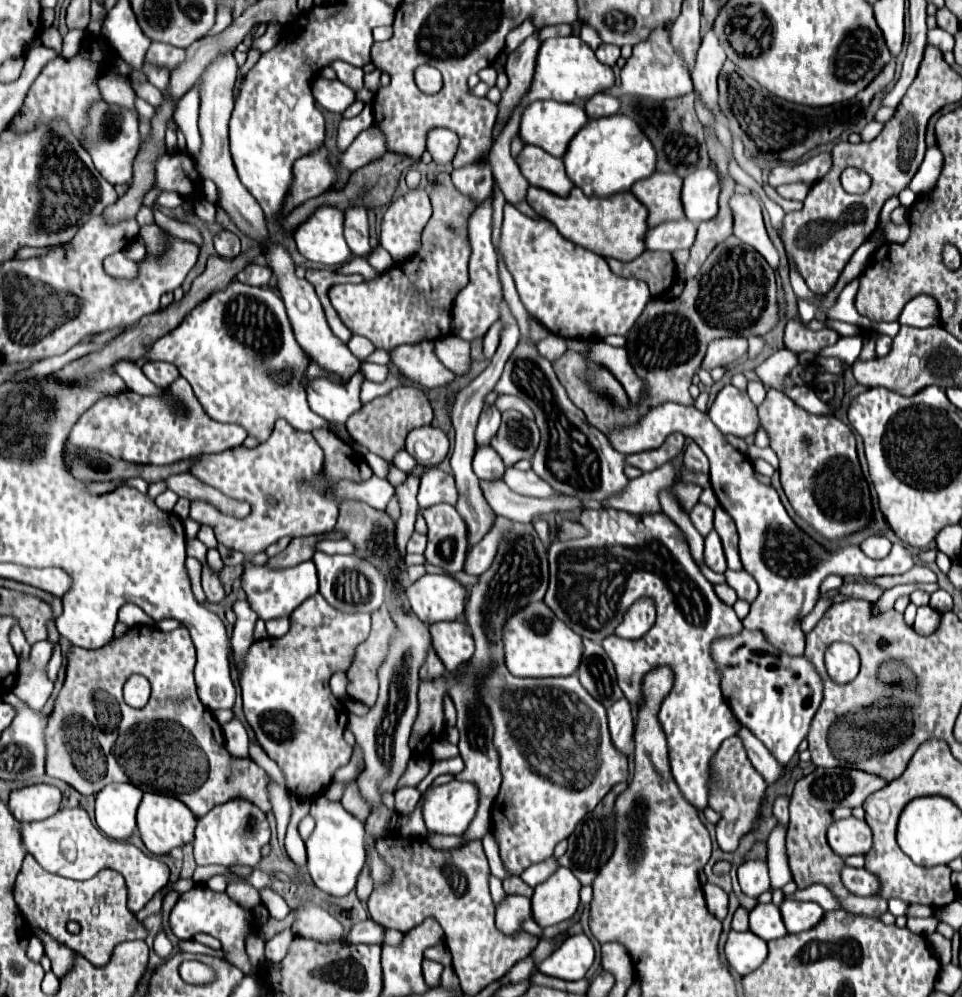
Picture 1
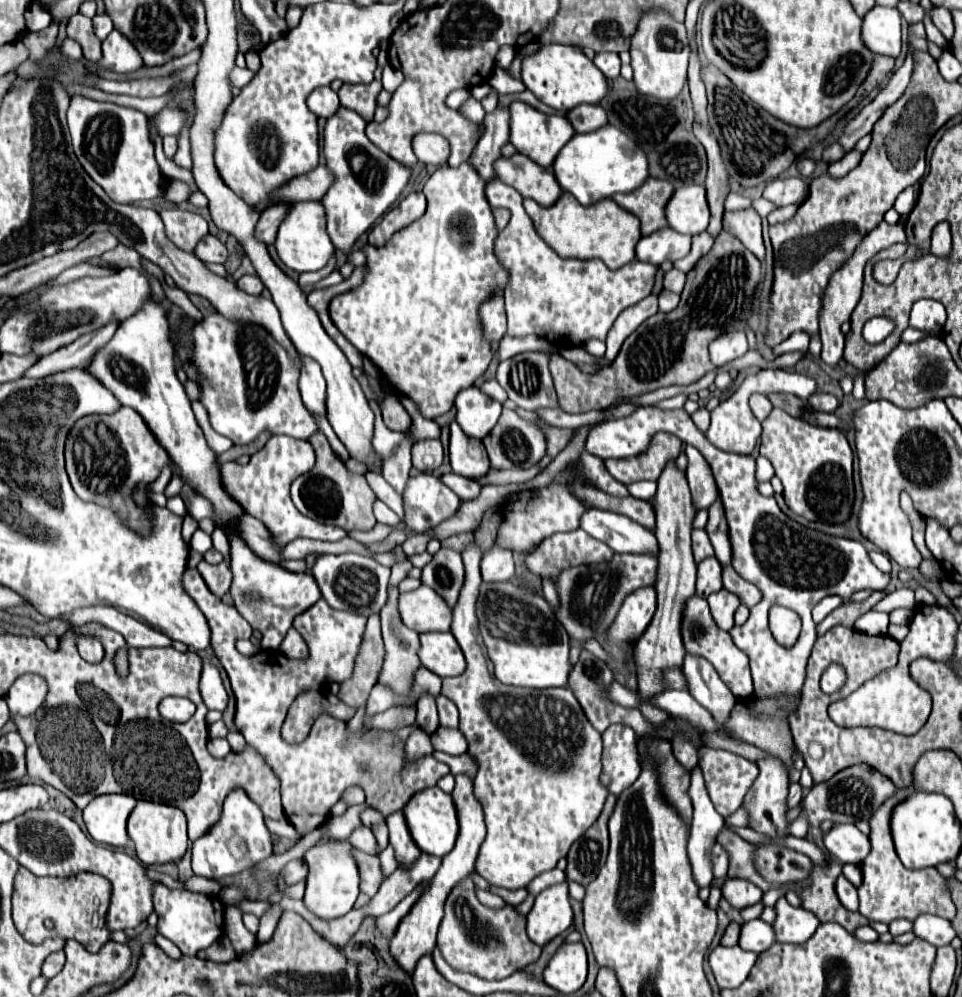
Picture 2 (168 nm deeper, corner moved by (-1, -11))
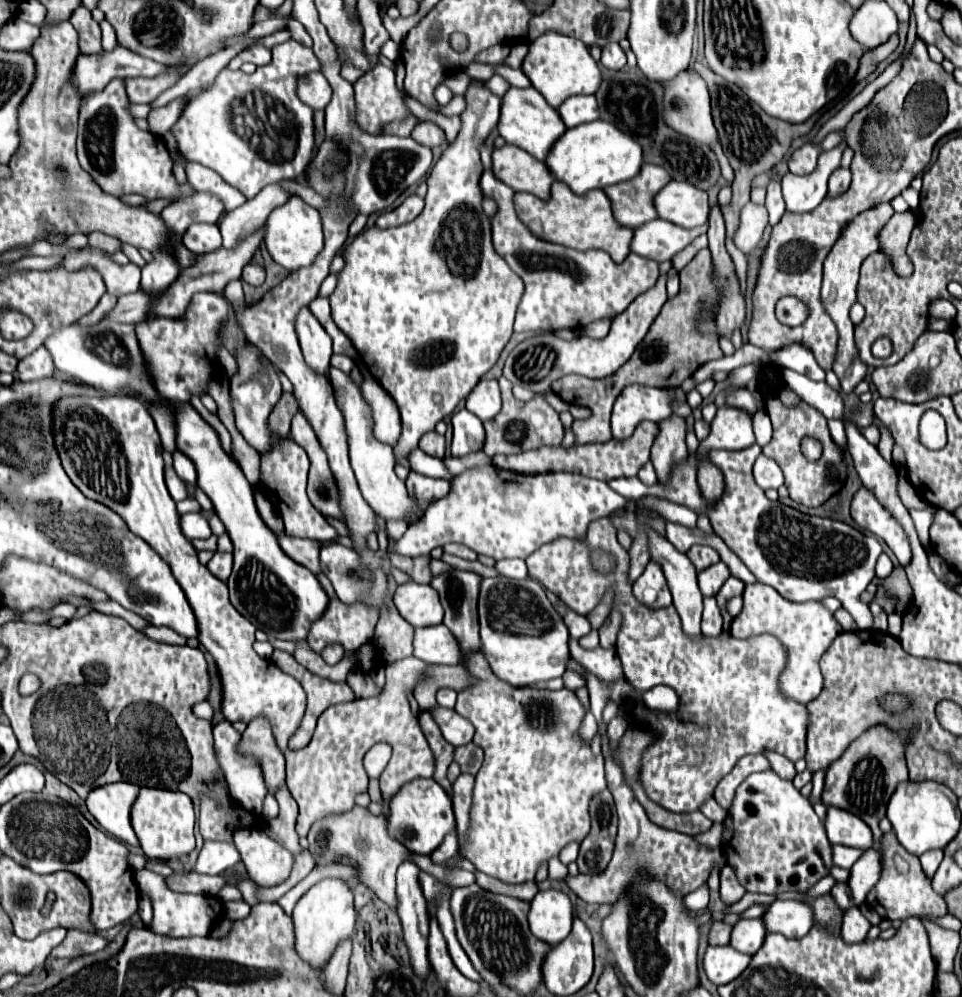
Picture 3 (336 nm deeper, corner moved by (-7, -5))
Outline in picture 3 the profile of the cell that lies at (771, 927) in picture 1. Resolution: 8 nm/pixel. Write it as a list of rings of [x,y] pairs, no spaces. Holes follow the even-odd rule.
[[[740,919],[734,925],[734,935],[730,939],[730,945],[742,953],[754,955],[766,939],[766,925],[762,919]]]

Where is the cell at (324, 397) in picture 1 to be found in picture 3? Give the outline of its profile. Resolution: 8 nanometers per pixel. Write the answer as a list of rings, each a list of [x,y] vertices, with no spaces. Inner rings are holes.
[[[304,307],[298,313],[296,333],[308,367],[316,375],[326,375],[330,367],[330,357],[332,357],[332,339],[330,335],[326,335],[326,331],[318,323],[318,319],[310,313],[308,307]]]

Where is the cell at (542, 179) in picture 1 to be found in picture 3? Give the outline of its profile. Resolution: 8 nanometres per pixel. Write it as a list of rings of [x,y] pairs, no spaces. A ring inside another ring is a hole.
[[[504,145],[492,153],[492,171],[514,191],[526,191],[540,199],[550,199],[550,187],[554,183],[546,163],[534,159],[520,147]]]

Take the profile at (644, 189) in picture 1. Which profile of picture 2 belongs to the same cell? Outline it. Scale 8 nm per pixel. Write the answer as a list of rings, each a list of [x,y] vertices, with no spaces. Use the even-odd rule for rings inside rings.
[[[650,177],[644,185],[640,185],[640,189],[632,193],[616,193],[614,201],[640,219],[642,235],[650,235],[652,231],[666,227],[664,207],[672,193],[674,187],[668,181]]]

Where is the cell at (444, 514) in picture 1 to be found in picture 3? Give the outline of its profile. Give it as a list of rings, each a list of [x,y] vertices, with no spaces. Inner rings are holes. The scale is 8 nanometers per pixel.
[[[450,569],[446,573],[434,575],[430,585],[438,591],[440,603],[444,607],[444,625],[456,635],[458,643],[462,645],[462,653],[470,653],[480,647],[480,625],[478,625],[478,611],[476,611],[476,601],[478,601],[478,583],[480,575],[472,571],[462,571],[462,569]]]

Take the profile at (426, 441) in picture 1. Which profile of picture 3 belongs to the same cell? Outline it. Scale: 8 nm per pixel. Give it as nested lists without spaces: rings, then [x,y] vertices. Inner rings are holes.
[[[436,431],[426,433],[426,435],[420,439],[420,449],[422,449],[426,455],[432,455],[432,457],[442,459],[442,457],[444,457],[444,435],[438,435]]]

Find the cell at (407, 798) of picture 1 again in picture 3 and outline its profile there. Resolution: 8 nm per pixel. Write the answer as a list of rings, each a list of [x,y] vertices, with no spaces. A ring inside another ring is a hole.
[[[404,859],[396,873],[396,897],[398,897],[398,915],[404,927],[406,945],[410,945],[410,959],[414,971],[420,977],[430,973],[428,965],[428,923],[426,923],[426,899],[418,881],[420,867],[412,859]]]

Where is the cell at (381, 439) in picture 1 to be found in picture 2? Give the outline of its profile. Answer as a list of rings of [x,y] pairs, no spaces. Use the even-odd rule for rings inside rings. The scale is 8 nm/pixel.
[[[388,393],[380,405],[382,405],[384,423],[386,423],[388,429],[392,429],[392,431],[404,431],[404,429],[410,427],[412,419],[410,419],[408,411],[402,407],[402,403],[394,395]]]

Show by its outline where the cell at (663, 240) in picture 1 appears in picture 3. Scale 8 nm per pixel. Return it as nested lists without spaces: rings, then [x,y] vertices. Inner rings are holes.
[[[654,219],[634,229],[634,239],[630,249],[642,257],[662,263],[672,259],[676,253],[680,253],[700,233],[702,229],[684,229],[684,227],[676,227],[670,221]]]

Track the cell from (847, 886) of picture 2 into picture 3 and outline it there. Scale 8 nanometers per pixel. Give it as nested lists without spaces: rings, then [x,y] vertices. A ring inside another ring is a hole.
[[[836,881],[836,885],[832,887],[830,895],[834,897],[836,905],[838,905],[842,911],[846,911],[846,909],[850,909],[850,907],[856,907],[856,903],[854,903],[854,899],[852,899],[852,893],[850,893],[850,887],[848,887],[848,883],[844,883],[844,881]]]

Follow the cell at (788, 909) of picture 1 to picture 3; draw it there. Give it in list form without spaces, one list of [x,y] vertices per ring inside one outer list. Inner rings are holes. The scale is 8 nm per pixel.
[[[794,899],[774,901],[762,919],[768,931],[784,937],[804,937],[814,927],[812,907]]]

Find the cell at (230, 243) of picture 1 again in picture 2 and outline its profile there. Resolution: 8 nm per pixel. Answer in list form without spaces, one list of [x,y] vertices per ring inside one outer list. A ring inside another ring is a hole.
[[[208,233],[208,237],[200,239],[200,245],[196,245],[196,257],[200,257],[200,261],[204,263],[224,263],[228,257],[228,249],[226,245]]]

